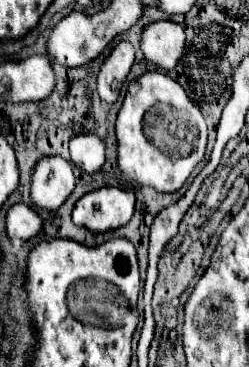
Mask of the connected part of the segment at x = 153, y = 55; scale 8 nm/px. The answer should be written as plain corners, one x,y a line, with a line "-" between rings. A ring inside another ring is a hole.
172,20
150,22
142,30
142,52
152,64
172,70
184,52
184,28

